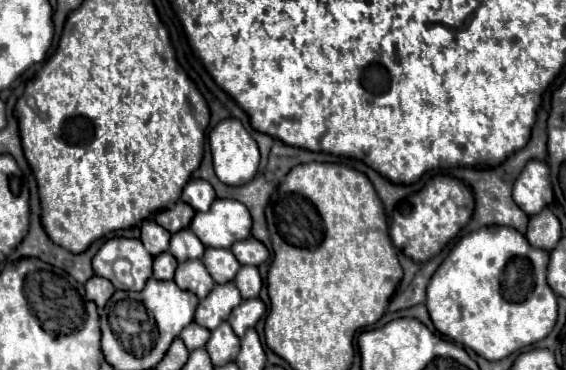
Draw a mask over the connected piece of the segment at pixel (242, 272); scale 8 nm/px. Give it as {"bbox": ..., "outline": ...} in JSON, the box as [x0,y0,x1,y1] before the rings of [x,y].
{"bbox":[234,266,262,298],"outline":[[[242,266],[234,278],[236,288],[240,290],[242,298],[254,298],[258,296],[260,288],[262,288],[262,278],[256,266]]]}

